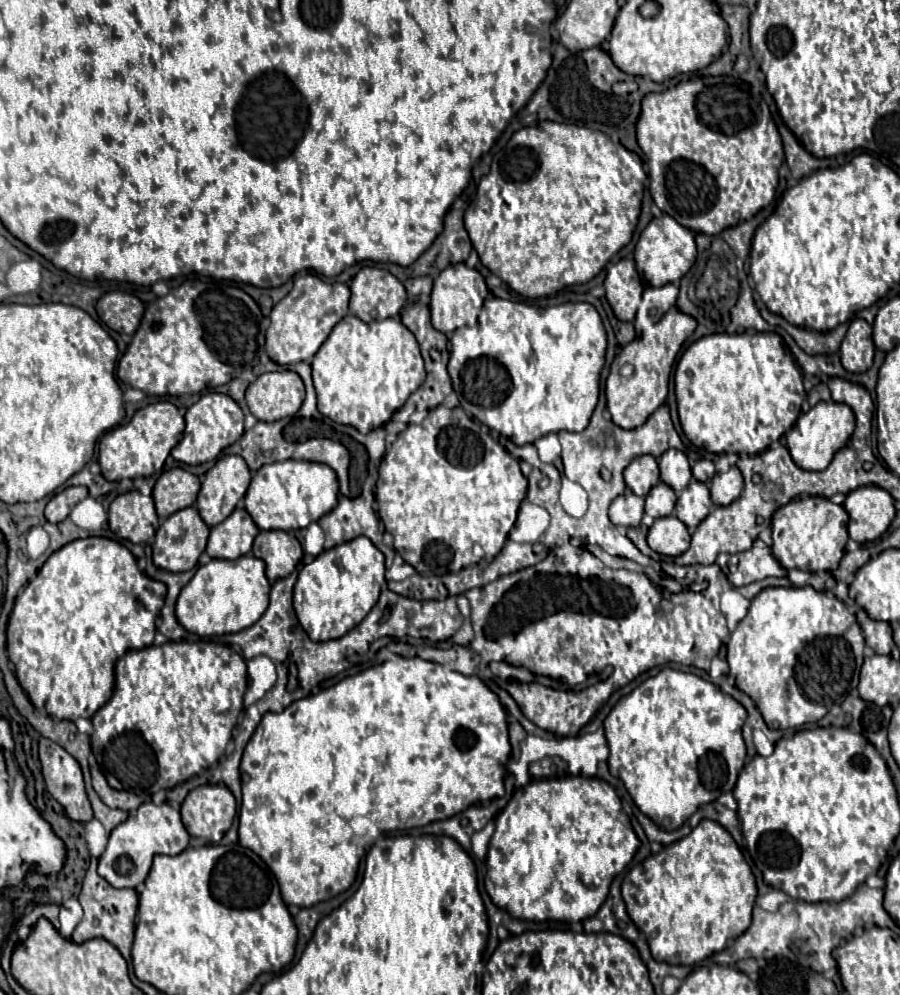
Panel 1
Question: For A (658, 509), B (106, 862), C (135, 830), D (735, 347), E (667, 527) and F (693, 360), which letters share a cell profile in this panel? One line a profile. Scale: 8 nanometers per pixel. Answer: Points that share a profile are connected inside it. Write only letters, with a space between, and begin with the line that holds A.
A
B C
D F
E

